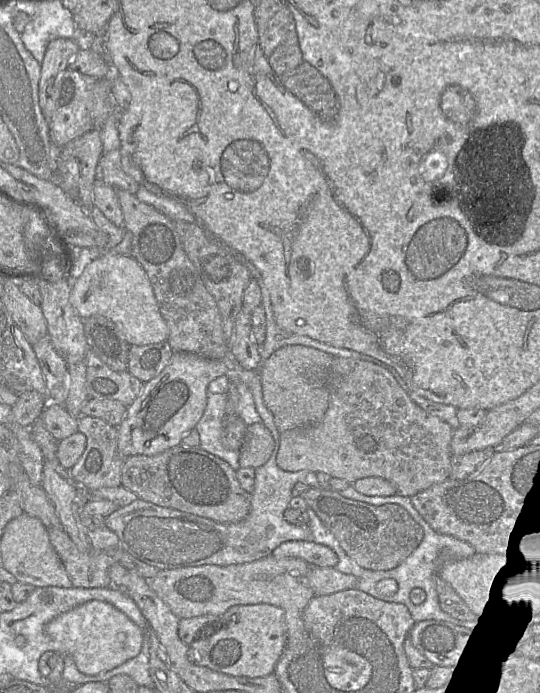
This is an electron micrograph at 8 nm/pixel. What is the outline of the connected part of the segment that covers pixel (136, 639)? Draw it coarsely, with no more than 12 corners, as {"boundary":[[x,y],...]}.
{"boundary":[[88,601],[45,632],[87,675],[141,652],[143,630],[112,604]]}

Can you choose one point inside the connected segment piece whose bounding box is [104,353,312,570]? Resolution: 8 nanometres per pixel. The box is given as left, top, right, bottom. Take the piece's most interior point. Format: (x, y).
(166, 538)

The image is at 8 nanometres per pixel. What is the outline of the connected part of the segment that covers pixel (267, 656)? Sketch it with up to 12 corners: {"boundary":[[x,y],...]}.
{"boundary":[[237,605],[201,626],[187,656],[231,676],[274,673],[282,608]]}

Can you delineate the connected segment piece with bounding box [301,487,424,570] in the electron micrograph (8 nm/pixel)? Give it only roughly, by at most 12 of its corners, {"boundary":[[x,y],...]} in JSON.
{"boundary":[[301,497],[349,557],[396,568],[424,538],[399,504]]}

